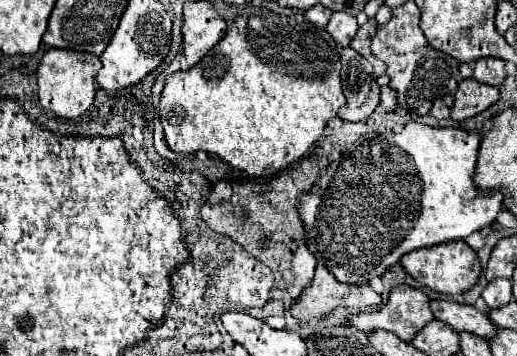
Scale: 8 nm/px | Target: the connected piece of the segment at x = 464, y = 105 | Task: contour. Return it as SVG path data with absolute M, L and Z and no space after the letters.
M467 78L459 82L455 92L455 104L451 108L451 118L461 122L477 116L499 100L499 88L477 82L475 78Z

